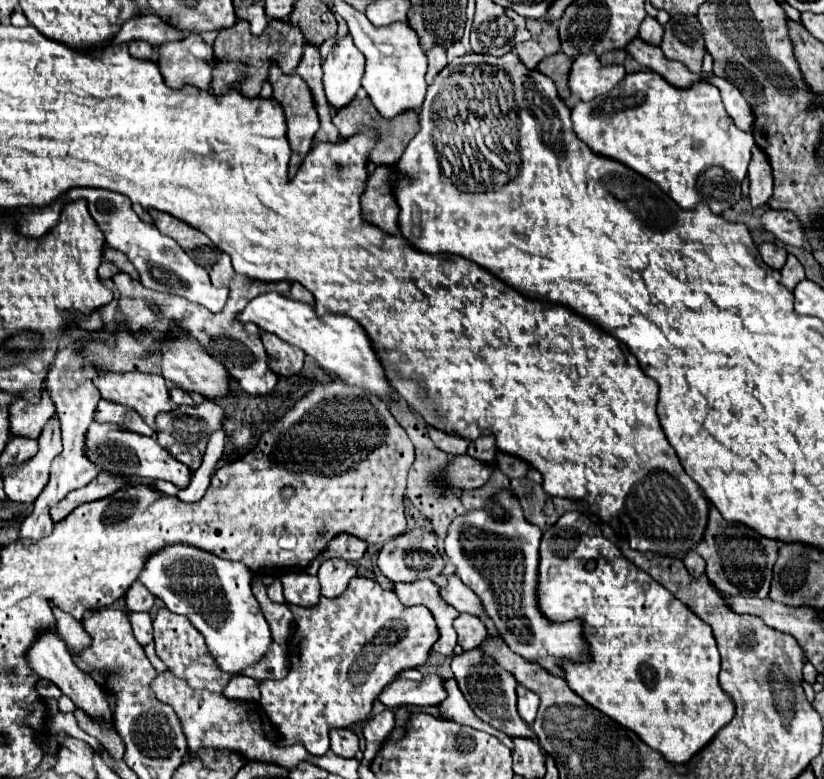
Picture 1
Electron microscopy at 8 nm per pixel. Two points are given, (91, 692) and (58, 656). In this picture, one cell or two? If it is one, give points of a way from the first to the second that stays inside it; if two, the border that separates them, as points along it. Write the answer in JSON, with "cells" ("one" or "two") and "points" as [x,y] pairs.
{"cells":"one","points":[[72,675]]}

